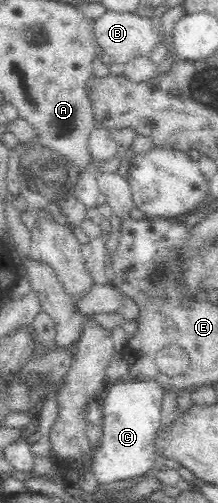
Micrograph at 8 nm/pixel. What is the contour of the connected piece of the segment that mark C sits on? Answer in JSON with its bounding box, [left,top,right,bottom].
[91,374,163,483]

